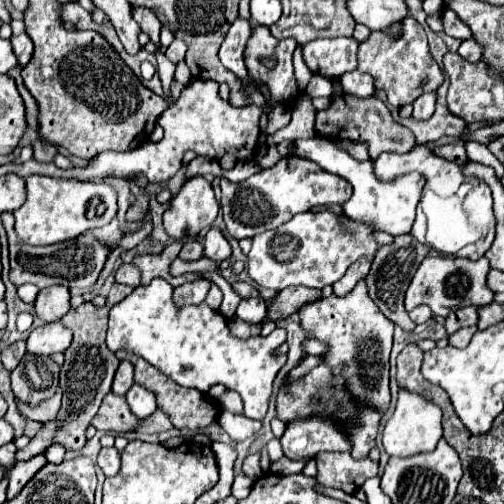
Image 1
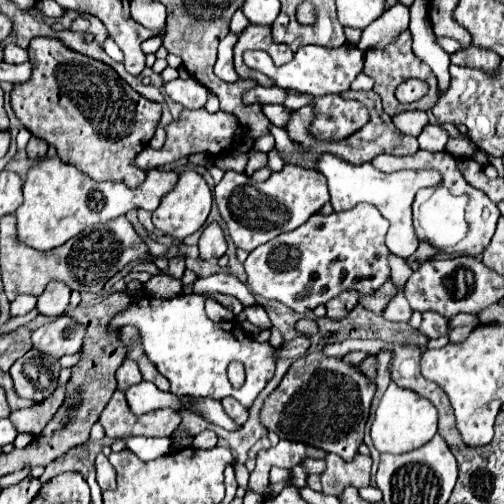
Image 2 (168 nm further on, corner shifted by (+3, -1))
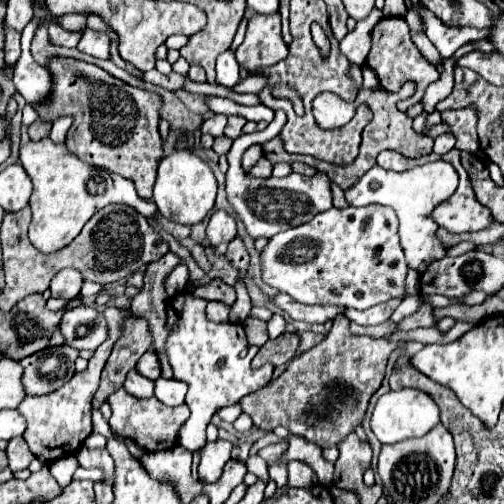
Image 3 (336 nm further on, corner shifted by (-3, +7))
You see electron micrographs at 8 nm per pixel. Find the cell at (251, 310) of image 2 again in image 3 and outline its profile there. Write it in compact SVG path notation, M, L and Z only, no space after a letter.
M274 316L274 318L268 322L268 334L270 334L270 340L280 338L284 332L286 332L286 320L284 320L282 316Z

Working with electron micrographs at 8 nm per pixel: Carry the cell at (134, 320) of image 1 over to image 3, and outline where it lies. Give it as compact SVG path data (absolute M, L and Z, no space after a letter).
M188 292L178 294L168 302L170 336L166 340L166 350L174 370L174 378L188 384L186 404L190 416L180 430L180 444L190 452L196 452L206 444L206 426L220 408L236 404L246 394L260 390L272 380L274 372L272 364L252 368L252 360L258 354L258 346L248 344L242 324L216 324L206 320L206 304L206 300L196 298Z

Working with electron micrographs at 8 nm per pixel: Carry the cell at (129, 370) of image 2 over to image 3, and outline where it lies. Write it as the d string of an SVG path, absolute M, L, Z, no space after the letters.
M150 348L150 350L140 358L136 370L138 370L142 376L150 378L150 380L160 378L160 362L158 362L158 354Z

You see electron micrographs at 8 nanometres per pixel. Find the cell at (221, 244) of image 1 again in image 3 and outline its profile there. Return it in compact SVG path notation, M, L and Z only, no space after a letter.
M214 210L206 228L208 244L214 248L224 248L236 236L236 220L226 210Z

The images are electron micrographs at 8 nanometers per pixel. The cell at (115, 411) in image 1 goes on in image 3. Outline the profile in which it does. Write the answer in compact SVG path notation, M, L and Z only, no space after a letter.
M124 388L110 394L108 402L112 406L112 418L108 420L108 424L120 436L134 440L144 452L162 452L166 448L172 448L174 444L178 444L178 428L188 420L186 404L170 408L170 406L164 406L154 396L152 398L134 398Z

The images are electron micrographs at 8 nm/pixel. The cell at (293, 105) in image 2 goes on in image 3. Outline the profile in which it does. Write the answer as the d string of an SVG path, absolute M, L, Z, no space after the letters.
M279 110L275 112L274 120L261 132L242 134L240 138L234 140L232 150L228 152L228 172L226 172L226 192L232 208L238 212L242 218L248 234L252 238L272 238L278 232L284 232L288 228L300 226L308 220L312 220L318 212L326 212L332 208L332 192L330 192L330 180L326 174L318 172L316 176L308 178L302 174L292 172L290 176L283 178L270 177L254 178L246 174L240 166L240 158L244 150L254 144L263 144L277 136L286 123L286 114Z

